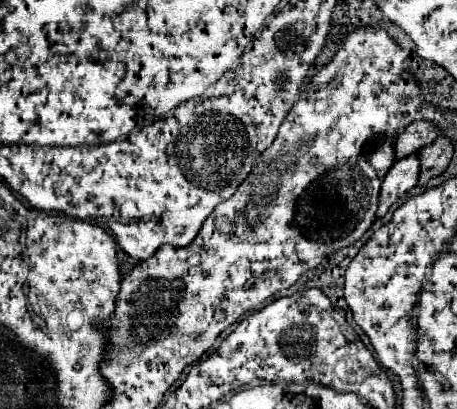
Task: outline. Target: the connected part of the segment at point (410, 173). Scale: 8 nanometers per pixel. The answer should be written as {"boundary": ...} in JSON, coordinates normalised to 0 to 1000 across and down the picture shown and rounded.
{"boundary":[[[897,379],[888,389],[867,394],[853,418],[845,423],[845,438],[836,443],[832,482],[827,482],[827,521],[823,531],[836,535],[858,496],[867,496],[884,472],[893,472],[915,443],[915,389],[910,379]]]}

